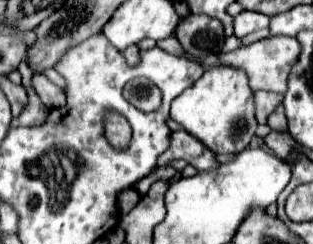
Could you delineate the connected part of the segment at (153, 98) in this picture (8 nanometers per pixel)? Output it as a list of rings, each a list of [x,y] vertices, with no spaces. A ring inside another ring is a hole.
[[[132,79],[124,87],[124,99],[140,111],[154,111],[156,107],[160,107],[162,97],[160,97],[160,89],[156,85],[150,83],[150,87],[148,87],[148,83],[140,83],[140,79]]]

